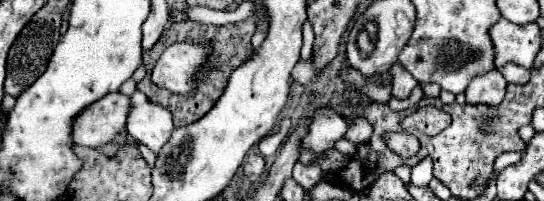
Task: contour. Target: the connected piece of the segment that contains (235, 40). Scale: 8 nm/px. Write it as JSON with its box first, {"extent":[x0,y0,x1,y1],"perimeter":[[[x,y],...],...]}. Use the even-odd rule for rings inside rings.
{"extent":[138,18,258,128],"perimeter":[[[248,18],[248,20],[244,20],[244,22],[224,24],[224,26],[196,24],[196,22],[190,22],[190,20],[172,24],[170,30],[166,28],[164,34],[160,36],[160,40],[154,44],[154,48],[152,48],[152,52],[150,52],[150,54],[152,54],[150,58],[158,58],[158,56],[160,56],[158,50],[164,50],[168,44],[174,44],[174,42],[182,42],[182,40],[186,40],[186,42],[212,42],[216,54],[212,54],[212,60],[210,60],[210,64],[208,64],[208,66],[212,66],[212,68],[206,72],[206,82],[198,88],[196,96],[192,96],[192,98],[186,100],[186,98],[182,98],[182,96],[176,96],[176,94],[168,92],[166,88],[156,86],[156,84],[150,80],[150,70],[148,70],[148,74],[144,76],[144,80],[138,82],[138,88],[140,88],[152,102],[168,108],[168,110],[174,114],[174,126],[180,128],[180,126],[188,126],[188,124],[198,122],[198,120],[200,120],[202,116],[206,116],[206,114],[212,110],[212,106],[218,102],[218,98],[220,98],[222,92],[226,90],[226,84],[228,84],[230,74],[232,74],[238,66],[242,66],[242,64],[252,56],[254,48],[252,48],[252,44],[250,44],[250,38],[252,38],[256,26],[258,26],[258,18]]]}

